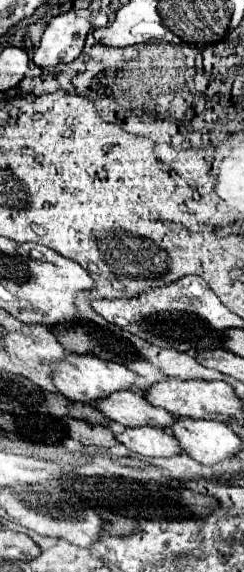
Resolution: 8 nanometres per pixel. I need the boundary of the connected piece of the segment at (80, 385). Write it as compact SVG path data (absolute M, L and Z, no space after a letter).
M71 354L71 358L67 358L67 362L59 362L59 368L55 370L53 382L57 386L57 390L67 396L73 402L85 402L85 404L93 404L97 400L109 398L113 392L123 392L123 390L131 390L131 386L135 384L137 374L133 370L129 370L123 364L117 362L107 362L101 360L97 356L79 356L79 354Z

